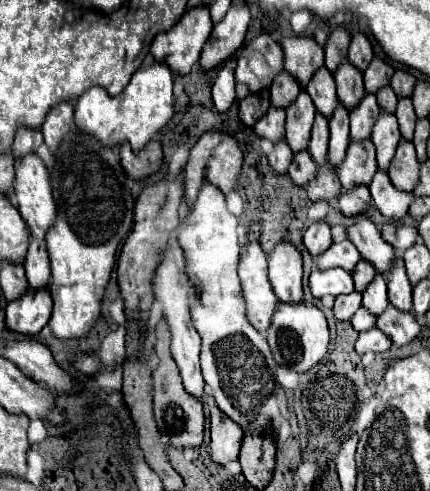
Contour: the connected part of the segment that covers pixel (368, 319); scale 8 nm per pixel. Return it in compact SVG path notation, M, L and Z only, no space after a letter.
M358 308L358 312L352 316L350 324L356 332L364 332L364 330L370 330L376 326L376 318L370 312L366 312L366 308Z

